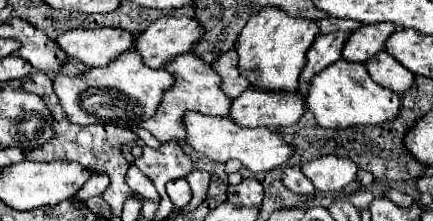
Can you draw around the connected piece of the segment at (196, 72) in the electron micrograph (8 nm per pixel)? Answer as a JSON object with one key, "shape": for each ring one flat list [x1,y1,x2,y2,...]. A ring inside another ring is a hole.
{"shape":[[194,53,178,55,178,59,172,59,172,63,166,63,164,69,170,71,170,75,174,75,174,87,170,87,170,91,162,95,162,103,158,105,158,111,154,113,154,117,142,123,144,129,148,129,152,135,160,139,160,143,166,143,170,139,184,141,186,131,182,125,182,117,186,111,198,111,204,115,218,115,218,117,226,117,230,113,230,99,220,89,218,73,202,59,194,57]]}

